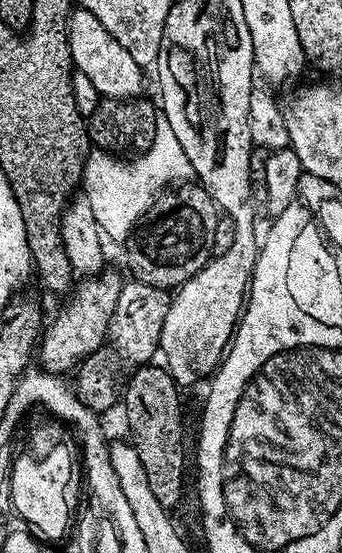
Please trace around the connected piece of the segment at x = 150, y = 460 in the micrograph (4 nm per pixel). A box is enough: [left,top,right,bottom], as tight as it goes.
[123,365,185,509]

